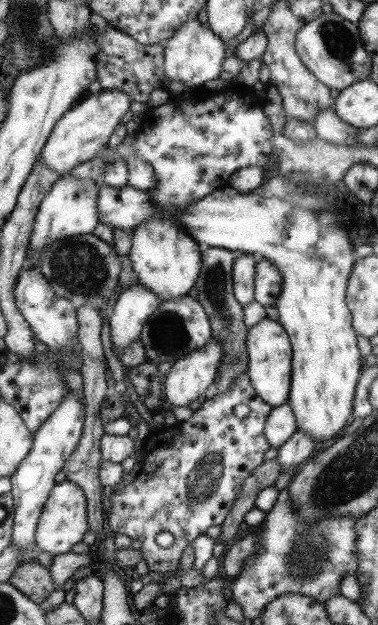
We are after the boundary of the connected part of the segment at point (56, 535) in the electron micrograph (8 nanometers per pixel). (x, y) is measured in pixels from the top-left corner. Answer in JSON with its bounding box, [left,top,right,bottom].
[35,479,88,556]

